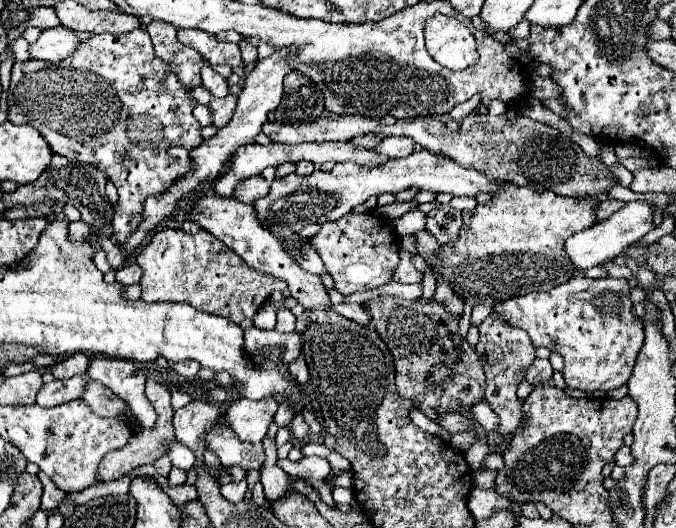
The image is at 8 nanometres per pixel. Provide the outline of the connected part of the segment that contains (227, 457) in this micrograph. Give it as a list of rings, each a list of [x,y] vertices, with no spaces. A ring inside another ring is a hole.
[[[215,424],[207,434],[207,448],[211,448],[223,466],[241,466],[245,470],[259,470],[265,460],[263,444],[247,444],[235,436],[231,428]]]

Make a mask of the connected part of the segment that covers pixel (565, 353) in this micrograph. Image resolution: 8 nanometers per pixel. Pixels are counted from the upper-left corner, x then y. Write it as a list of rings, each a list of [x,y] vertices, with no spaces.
[[[577,276],[571,282],[565,282],[549,292],[531,292],[525,296],[509,298],[495,306],[495,312],[499,312],[509,324],[523,328],[535,346],[547,346],[553,352],[559,352],[565,358],[563,376],[569,388],[589,392],[589,390],[615,390],[623,384],[627,384],[635,358],[643,346],[645,330],[641,318],[635,318],[633,304],[629,298],[629,284],[627,280],[617,278],[585,278]]]

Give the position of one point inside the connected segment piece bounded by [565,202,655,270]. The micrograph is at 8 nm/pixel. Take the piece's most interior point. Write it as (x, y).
(602, 242)

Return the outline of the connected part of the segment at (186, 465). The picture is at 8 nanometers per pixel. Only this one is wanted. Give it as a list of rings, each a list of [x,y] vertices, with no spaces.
[[[171,444],[169,450],[167,450],[167,456],[171,458],[173,466],[181,468],[181,470],[189,470],[191,466],[197,464],[197,456],[193,450],[189,450],[187,446],[183,444]]]

